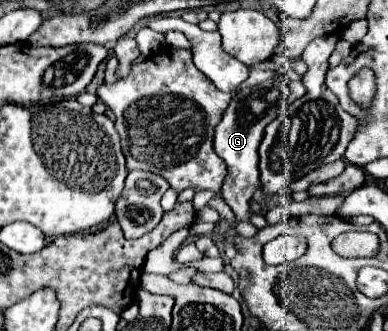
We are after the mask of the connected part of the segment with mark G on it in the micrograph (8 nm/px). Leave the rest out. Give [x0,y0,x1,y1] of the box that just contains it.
[214,73,304,221]

